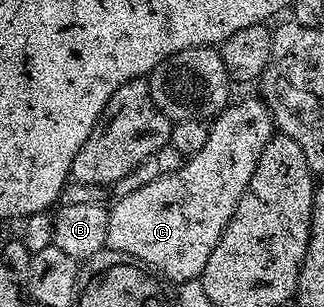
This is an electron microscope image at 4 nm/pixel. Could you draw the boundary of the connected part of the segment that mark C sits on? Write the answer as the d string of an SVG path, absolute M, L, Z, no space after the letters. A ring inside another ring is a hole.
M241 99L230 102L229 106L212 120L207 137L207 145L197 155L188 156L181 167L167 177L159 177L135 193L117 199L114 207L108 208L109 224L107 225L106 248L110 251L122 251L133 255L152 267L158 275L170 284L180 285L196 280L207 265L207 257L221 240L221 234L227 229L251 177L263 149L273 140L275 128L273 115L267 109L264 99Z

